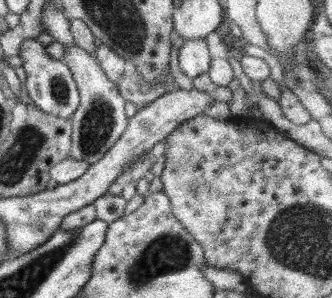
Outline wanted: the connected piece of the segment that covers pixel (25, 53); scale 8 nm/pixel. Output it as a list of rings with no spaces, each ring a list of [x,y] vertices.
[[[36,37],[27,39],[20,48],[19,56],[22,57],[26,72],[26,93],[34,101],[34,106],[40,108],[40,111],[49,113],[51,116],[64,117],[68,121],[73,113],[78,109],[80,103],[79,89],[77,88],[75,78],[71,69],[63,60],[52,59],[47,53],[47,47],[40,44]]]

